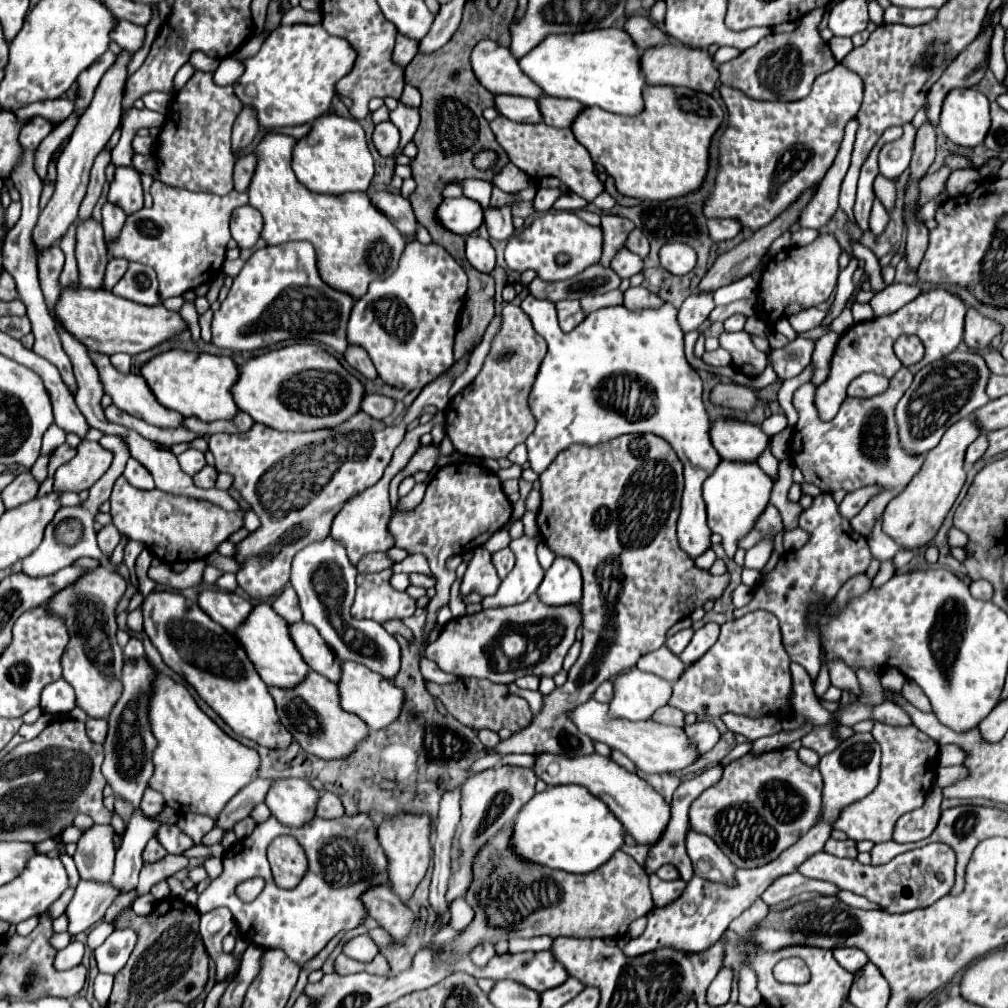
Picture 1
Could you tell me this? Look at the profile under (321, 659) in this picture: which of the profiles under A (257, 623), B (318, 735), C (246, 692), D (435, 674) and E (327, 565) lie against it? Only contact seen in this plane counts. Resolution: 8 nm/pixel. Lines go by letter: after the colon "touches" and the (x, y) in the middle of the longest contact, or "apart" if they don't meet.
A: touches (297, 649)
B: touches (324, 676)
C: apart
D: apart
E: touches (322, 638)

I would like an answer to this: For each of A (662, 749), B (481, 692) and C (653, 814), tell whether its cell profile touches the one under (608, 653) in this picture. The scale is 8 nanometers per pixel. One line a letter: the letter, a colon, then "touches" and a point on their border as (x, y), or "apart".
A: touches (577, 727)
B: touches (525, 726)
C: touches (564, 755)

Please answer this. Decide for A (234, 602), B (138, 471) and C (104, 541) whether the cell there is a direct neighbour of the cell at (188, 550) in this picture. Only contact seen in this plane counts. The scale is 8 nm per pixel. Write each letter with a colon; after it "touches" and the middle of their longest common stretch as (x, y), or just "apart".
A: apart
B: touches (135, 486)
C: touches (116, 527)

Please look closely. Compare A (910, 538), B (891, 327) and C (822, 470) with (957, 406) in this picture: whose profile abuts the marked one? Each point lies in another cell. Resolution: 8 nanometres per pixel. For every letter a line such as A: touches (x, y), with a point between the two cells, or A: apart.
A: touches (945, 432)
B: touches (938, 359)
C: touches (898, 427)

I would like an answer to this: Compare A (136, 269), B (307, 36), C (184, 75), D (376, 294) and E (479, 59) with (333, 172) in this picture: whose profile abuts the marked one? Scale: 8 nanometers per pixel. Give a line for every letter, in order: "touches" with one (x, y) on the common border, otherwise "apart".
A: apart
B: touches (318, 115)
C: apart
D: apart
E: apart

